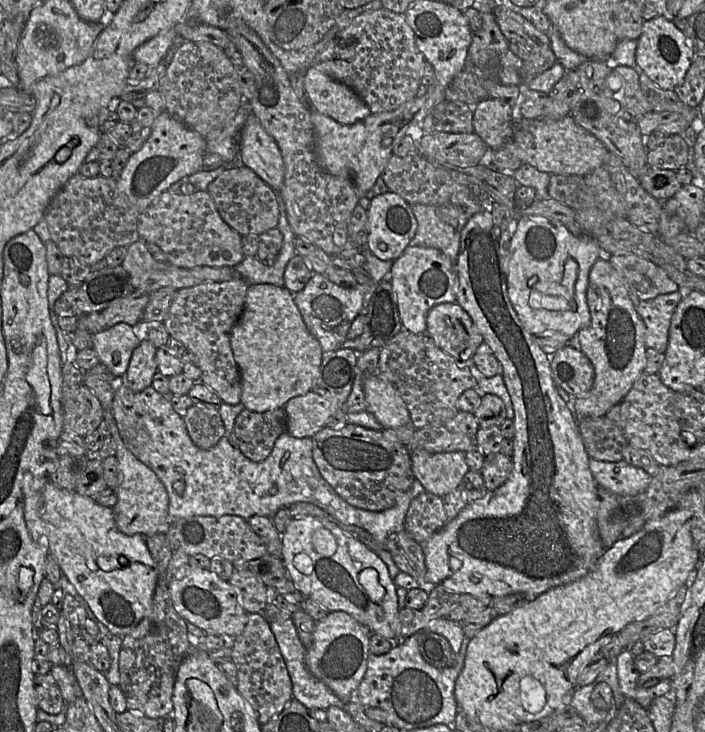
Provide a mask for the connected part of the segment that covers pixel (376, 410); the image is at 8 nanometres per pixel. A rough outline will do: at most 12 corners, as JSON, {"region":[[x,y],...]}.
{"region":[[384,376],[364,379],[366,410],[384,428],[409,425],[406,404]]}

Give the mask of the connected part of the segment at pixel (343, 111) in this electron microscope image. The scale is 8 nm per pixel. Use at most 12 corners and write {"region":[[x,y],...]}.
{"region":[[312,65],[311,108],[351,125],[371,114],[350,87]]}

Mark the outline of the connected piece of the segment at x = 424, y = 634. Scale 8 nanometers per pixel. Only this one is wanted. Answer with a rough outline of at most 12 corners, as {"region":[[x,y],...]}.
{"region":[[417,633],[419,651],[438,669],[453,667],[457,654],[445,637]]}

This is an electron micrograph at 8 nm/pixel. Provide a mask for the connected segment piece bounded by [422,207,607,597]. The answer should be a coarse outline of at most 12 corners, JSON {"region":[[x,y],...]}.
{"region":[[464,226],[457,300],[514,408],[508,480],[424,545],[426,581],[541,595],[607,550],[598,484],[503,273]]}

